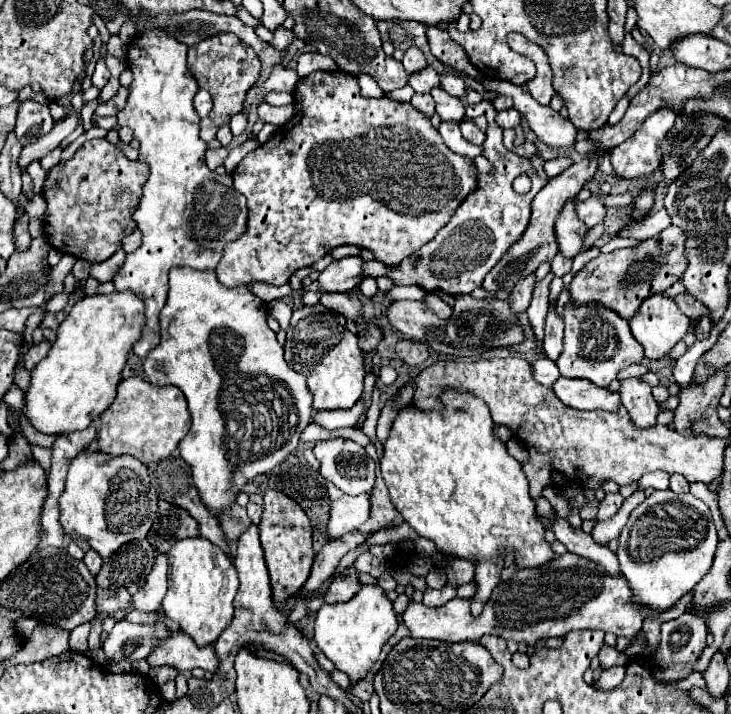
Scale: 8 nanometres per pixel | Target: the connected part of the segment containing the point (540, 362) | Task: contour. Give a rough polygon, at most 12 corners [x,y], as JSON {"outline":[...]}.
{"outline":[[539,357],[533,365],[535,379],[553,387],[561,377],[555,361]]}

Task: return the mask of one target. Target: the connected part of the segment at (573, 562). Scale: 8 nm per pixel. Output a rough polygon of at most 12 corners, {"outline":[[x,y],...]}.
{"outline":[[565,553],[469,599],[411,601],[409,637],[535,643],[577,629],[635,637],[623,577]]}

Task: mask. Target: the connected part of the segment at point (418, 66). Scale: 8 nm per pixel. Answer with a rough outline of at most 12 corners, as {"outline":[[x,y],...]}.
{"outline":[[407,49],[403,67],[407,75],[425,69],[423,51]]}

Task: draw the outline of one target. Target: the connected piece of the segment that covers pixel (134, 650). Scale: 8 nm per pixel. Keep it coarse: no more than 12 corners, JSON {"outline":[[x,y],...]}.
{"outline":[[121,621],[103,641],[113,663],[151,653],[169,631]]}

